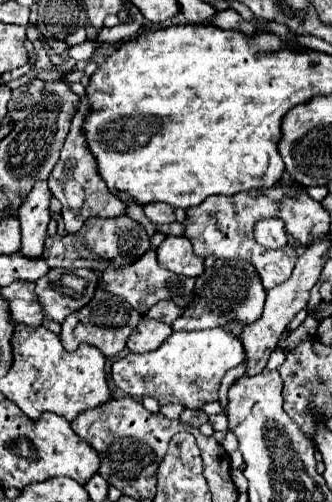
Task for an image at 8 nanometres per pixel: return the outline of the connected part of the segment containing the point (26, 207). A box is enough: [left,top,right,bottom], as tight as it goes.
[19,182,53,258]

